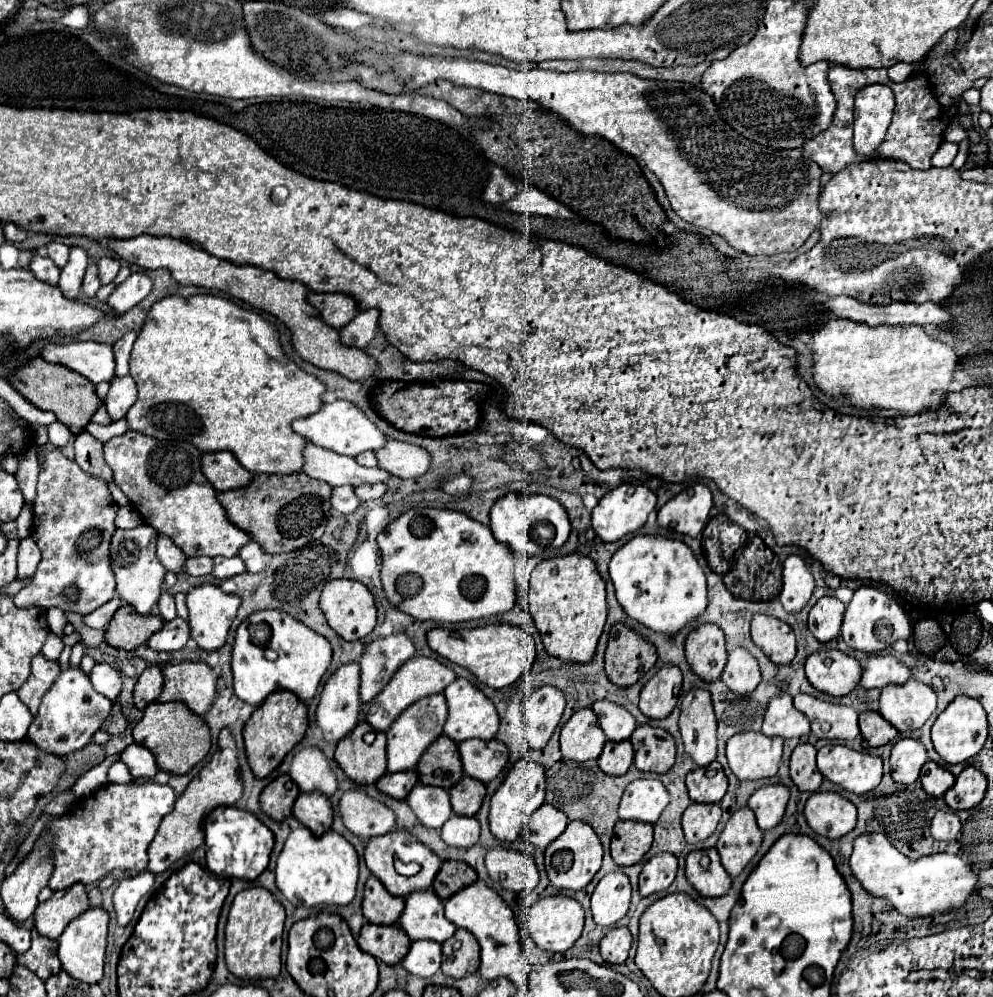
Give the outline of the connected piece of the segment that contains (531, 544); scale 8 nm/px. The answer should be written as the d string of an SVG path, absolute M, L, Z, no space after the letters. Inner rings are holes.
M507 493L491 507L491 531L501 543L509 543L511 551L525 555L539 555L543 549L561 547L569 537L569 519L559 501L539 493Z

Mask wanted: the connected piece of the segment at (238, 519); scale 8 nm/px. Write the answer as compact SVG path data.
M305 473L291 475L253 475L251 483L241 489L217 493L219 503L227 511L227 519L251 535L267 553L285 553L297 547L303 547L303 539L309 541L309 535L315 527L329 519L331 511L331 487L323 481L311 479Z

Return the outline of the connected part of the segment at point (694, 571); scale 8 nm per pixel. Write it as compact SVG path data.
M637 535L619 547L609 561L615 595L625 613L659 633L677 633L707 607L707 583L693 551L677 539Z

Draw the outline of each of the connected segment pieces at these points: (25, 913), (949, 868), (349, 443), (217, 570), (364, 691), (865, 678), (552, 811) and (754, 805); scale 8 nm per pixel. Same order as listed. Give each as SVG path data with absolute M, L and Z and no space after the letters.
M41 833L35 841L33 853L25 857L21 863L23 871L15 871L11 877L7 877L1 885L1 899L3 907L9 919L13 921L27 921L35 907L37 907L37 895L43 887L47 887L49 875L51 875L51 837L47 833Z
M881 833L859 835L853 841L853 855L849 865L853 869L853 875L871 895L889 899L899 913L909 917L959 909L977 889L977 875L961 857L953 853L935 853L911 861L909 857L899 853Z
M349 401L327 403L317 413L295 419L291 427L307 441L349 457L357 457L363 451L377 451L381 449L381 445L385 445L385 435L355 405L349 405Z
M215 557L211 573L219 579L229 579L233 575L245 573L245 565L239 557Z
M405 633L379 637L365 647L361 665L361 701L369 703L389 683L393 673L415 655L415 647Z
M871 655L863 667L859 685L865 689L881 689L889 683L903 685L911 677L911 671L893 655Z
M543 803L525 825L525 837L535 847L545 849L549 847L551 841L555 841L565 831L567 823L569 819L565 813L561 813L549 803Z
M763 785L749 797L749 807L753 809L757 823L763 831L773 829L783 813L785 805L789 801L789 789L785 785Z

